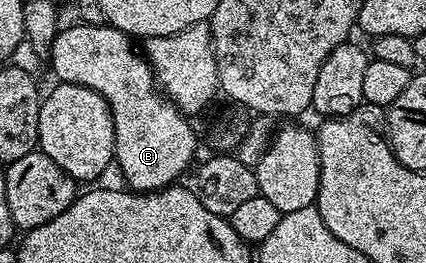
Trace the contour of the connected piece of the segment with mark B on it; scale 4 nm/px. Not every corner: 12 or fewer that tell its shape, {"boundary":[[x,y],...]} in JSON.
{"boundary":[[64,25],[49,65],[109,104],[136,192],[195,158],[188,115],[116,26]]}

